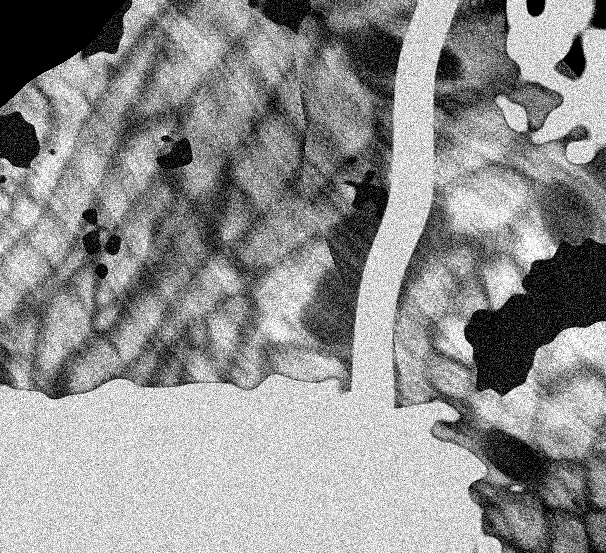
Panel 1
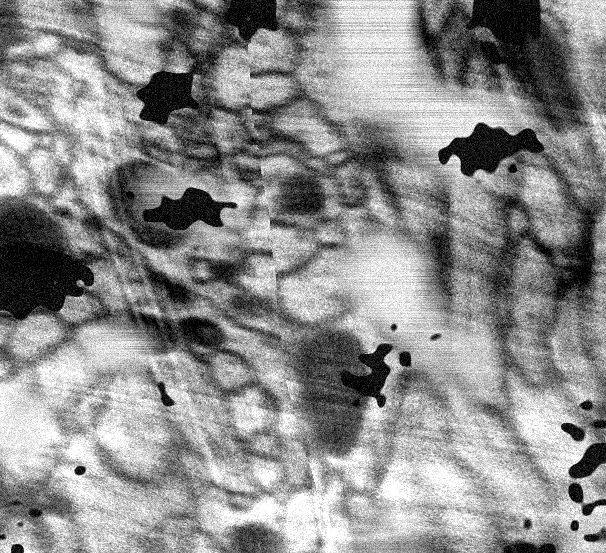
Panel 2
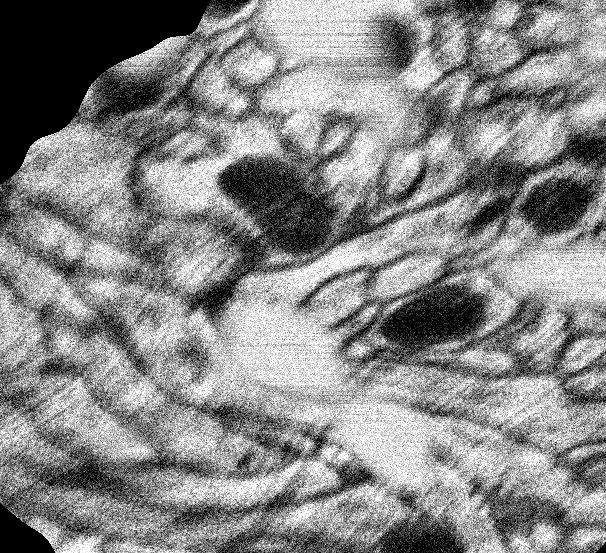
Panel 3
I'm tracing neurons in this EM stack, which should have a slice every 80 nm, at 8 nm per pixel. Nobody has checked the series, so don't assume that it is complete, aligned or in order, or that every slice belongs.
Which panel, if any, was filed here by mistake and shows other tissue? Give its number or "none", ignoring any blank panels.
none

